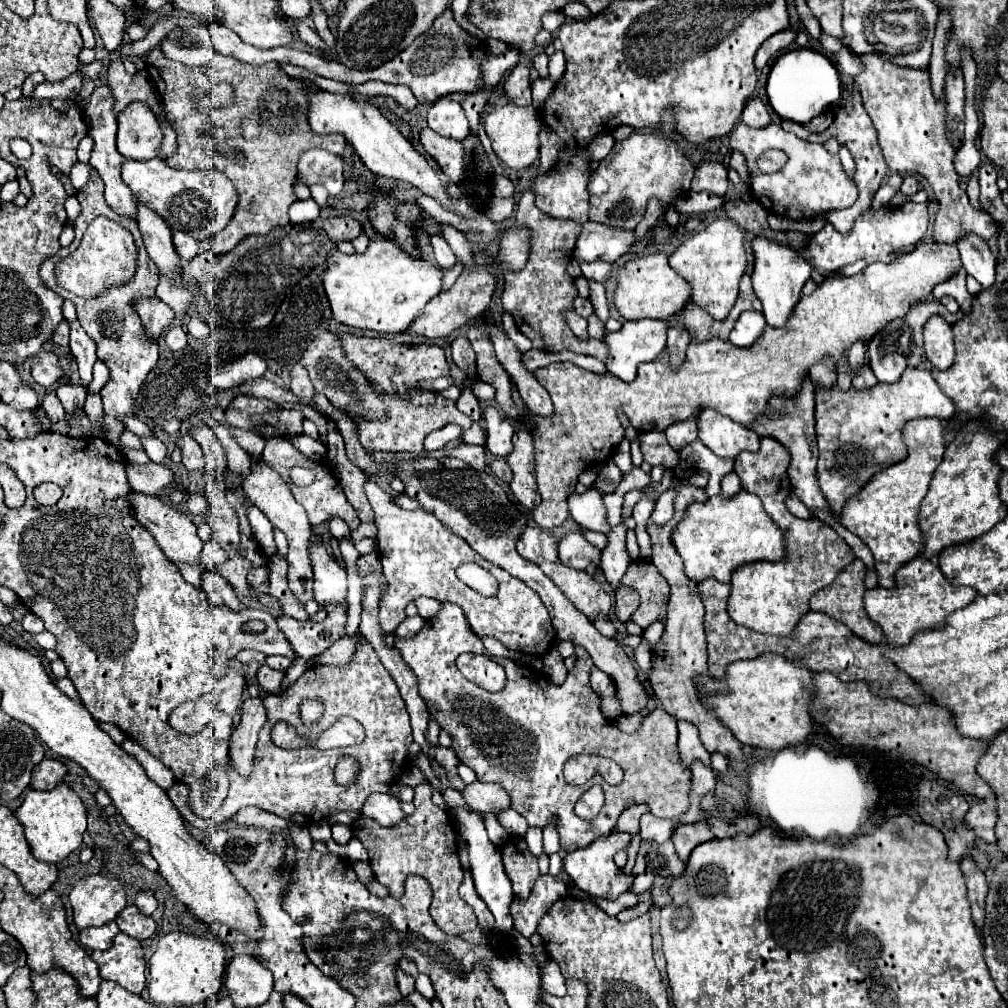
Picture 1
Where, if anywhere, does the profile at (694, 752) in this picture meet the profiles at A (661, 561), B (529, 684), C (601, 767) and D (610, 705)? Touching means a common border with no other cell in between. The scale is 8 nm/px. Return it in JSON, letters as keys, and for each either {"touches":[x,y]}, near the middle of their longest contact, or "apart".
{"A":{"touches":[704,747]},"B":{"touches":[678,755]},"C":"apart","D":"apart"}

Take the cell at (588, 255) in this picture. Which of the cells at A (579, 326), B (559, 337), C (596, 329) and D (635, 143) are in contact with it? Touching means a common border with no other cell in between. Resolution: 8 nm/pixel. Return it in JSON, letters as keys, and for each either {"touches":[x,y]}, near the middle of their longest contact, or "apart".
{"A":"apart","B":{"touches":[575,240]},"C":"apart","D":{"touches":[609,225]}}

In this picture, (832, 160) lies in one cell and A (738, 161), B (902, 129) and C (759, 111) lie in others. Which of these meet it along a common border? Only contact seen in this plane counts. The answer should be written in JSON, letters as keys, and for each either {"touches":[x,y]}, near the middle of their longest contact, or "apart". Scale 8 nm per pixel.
{"A":{"touches":[745,162]},"B":"apart","C":{"touches":[755,127]}}

